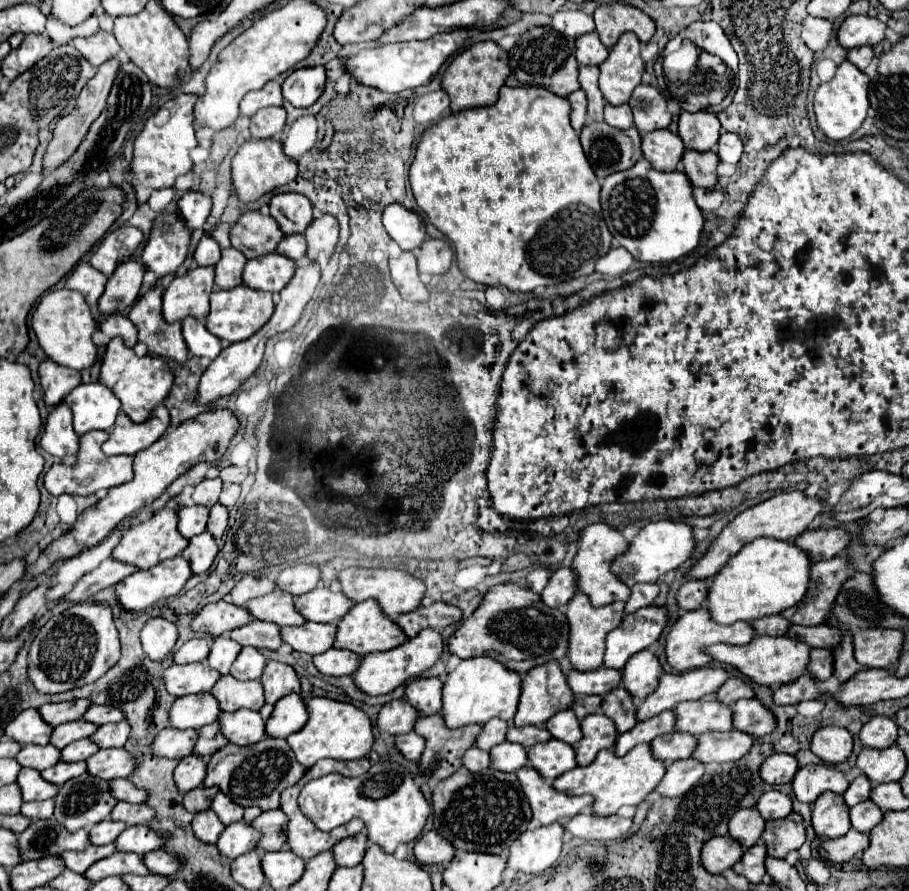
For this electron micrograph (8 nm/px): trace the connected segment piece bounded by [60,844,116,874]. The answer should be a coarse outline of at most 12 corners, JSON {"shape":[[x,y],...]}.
{"shape":[[88,846],[82,852],[64,852],[68,870],[84,874],[116,846]]}

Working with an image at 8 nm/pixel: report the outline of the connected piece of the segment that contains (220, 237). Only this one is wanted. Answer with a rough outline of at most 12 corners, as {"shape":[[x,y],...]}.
{"shape":[[218,224],[212,236],[222,248],[230,248],[232,224]]}

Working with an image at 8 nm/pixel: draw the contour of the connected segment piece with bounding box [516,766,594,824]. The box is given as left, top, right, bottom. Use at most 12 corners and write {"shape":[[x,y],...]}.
{"shape":[[532,766],[516,776],[542,824],[588,812],[590,796],[556,792]]}

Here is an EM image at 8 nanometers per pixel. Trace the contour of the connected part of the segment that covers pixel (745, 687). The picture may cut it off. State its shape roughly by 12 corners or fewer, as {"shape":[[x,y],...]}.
{"shape":[[728,678],[716,700],[730,706],[740,698],[754,698],[752,686]]}

